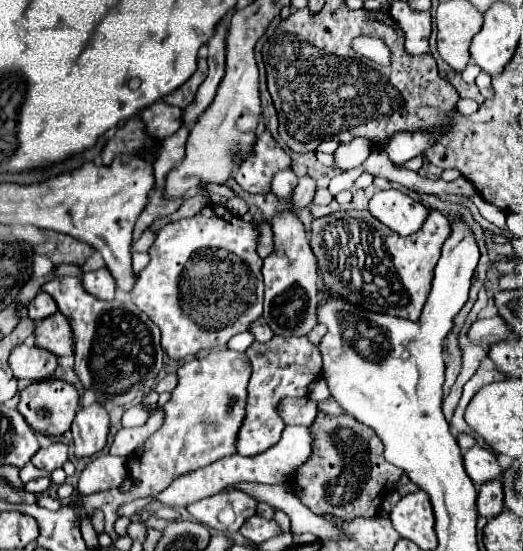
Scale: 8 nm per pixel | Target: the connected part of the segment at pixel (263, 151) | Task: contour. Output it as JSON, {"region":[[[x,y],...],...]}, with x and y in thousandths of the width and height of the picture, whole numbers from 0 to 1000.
{"region":[[[503,236],[484,265],[484,283],[453,309],[449,330],[468,348],[511,352],[518,348],[522,319],[545,305],[556,305],[553,279],[526,258],[526,250],[518,250],[511,236]]]}

